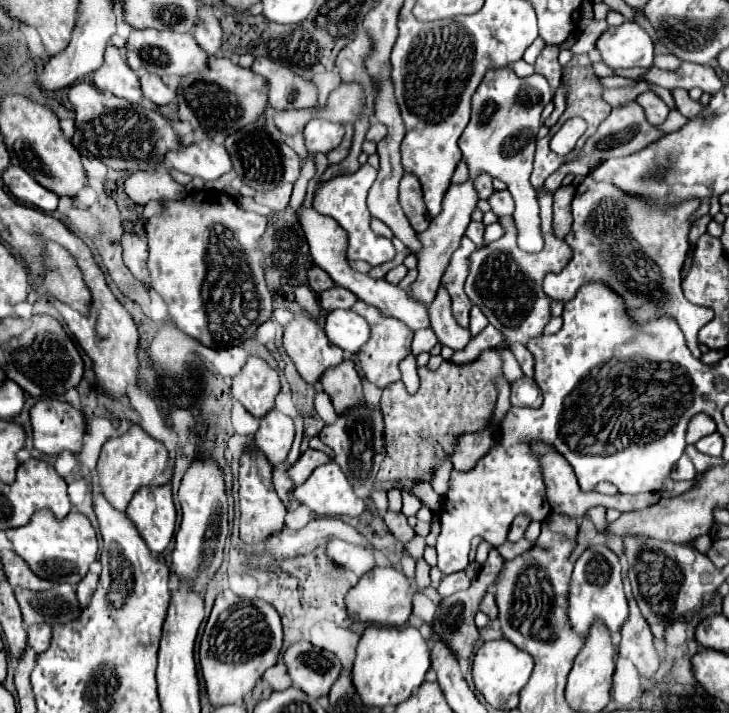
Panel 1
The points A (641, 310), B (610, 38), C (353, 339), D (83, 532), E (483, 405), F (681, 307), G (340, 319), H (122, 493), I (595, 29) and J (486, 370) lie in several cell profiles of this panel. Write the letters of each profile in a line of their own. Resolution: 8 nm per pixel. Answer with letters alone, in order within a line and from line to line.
A F
B
C G
D
E J
H
I

